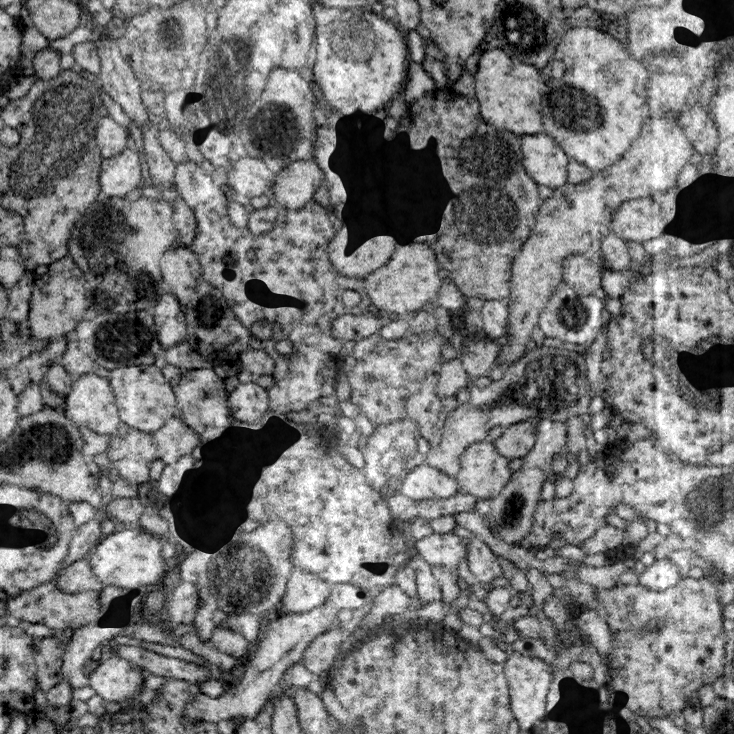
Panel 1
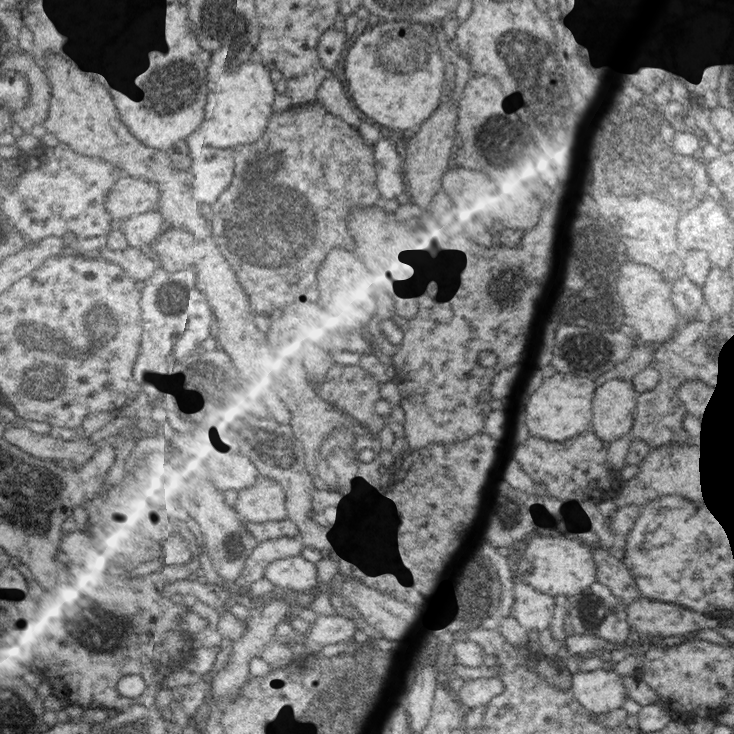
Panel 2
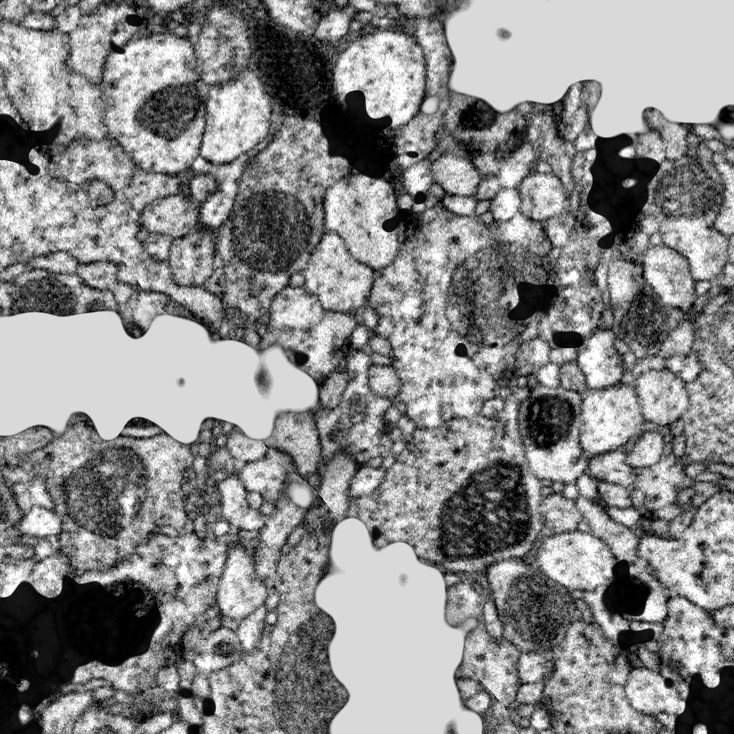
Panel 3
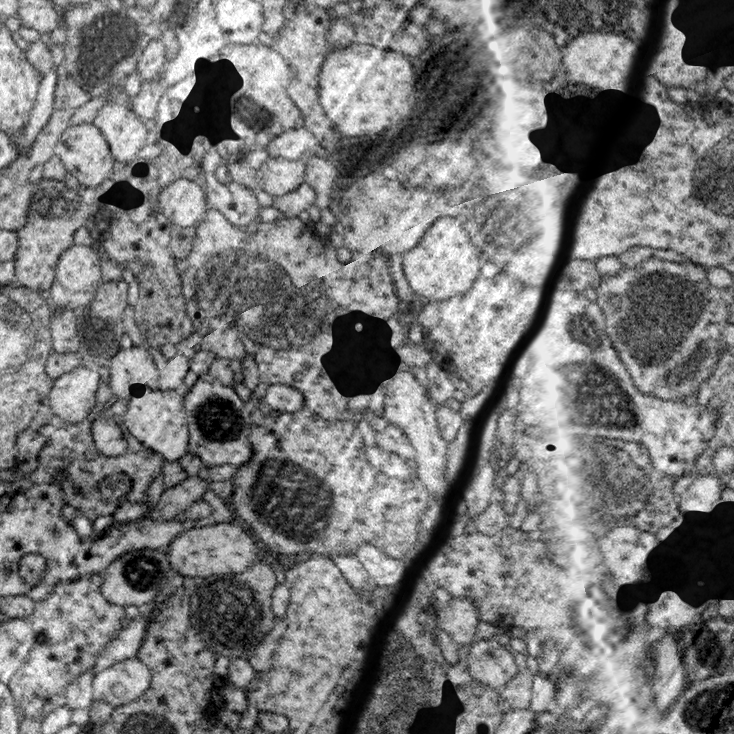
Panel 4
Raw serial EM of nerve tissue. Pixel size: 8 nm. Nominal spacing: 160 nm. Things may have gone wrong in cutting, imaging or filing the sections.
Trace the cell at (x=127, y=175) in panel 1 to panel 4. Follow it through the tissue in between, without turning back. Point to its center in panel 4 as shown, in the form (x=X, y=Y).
(x=126, y=133)

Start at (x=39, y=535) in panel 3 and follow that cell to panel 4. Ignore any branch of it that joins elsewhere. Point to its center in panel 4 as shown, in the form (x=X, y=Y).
(x=696, y=504)

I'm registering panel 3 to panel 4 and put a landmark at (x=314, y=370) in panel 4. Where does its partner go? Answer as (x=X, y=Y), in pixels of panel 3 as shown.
(x=456, y=377)

